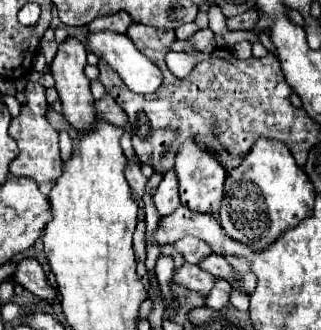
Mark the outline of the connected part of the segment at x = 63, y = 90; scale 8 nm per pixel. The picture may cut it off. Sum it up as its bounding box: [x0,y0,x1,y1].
[51,36,93,130]

